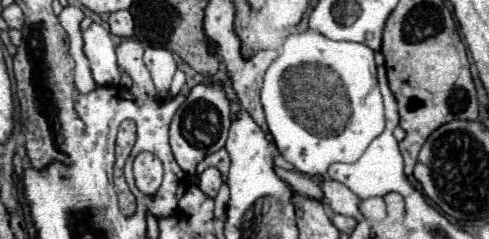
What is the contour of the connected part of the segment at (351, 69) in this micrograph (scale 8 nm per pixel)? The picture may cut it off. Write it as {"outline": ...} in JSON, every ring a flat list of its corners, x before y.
{"outline":[[315,30,289,34,285,38,283,52,265,72,261,104,277,150,297,172,311,180,325,176,327,168,335,162,355,162,385,128,383,100,377,86,377,68,371,48,357,42,327,40]]}

